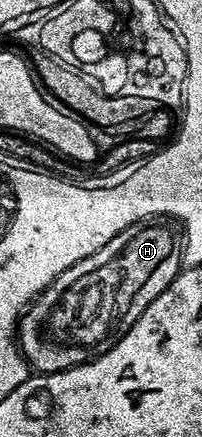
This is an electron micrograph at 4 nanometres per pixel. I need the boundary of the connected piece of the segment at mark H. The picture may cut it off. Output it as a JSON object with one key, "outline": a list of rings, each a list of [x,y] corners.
{"outline":[[[139,223],[120,231],[120,235],[108,239],[108,243],[100,247],[100,251],[68,267],[68,271],[59,275],[26,306],[16,326],[18,348],[22,350],[26,364],[38,375],[59,373],[83,365],[103,349],[110,348],[119,337],[123,337],[132,323],[140,319],[144,307],[148,307],[148,303],[152,303],[156,295],[169,287],[182,268],[182,243],[173,224]]]}

